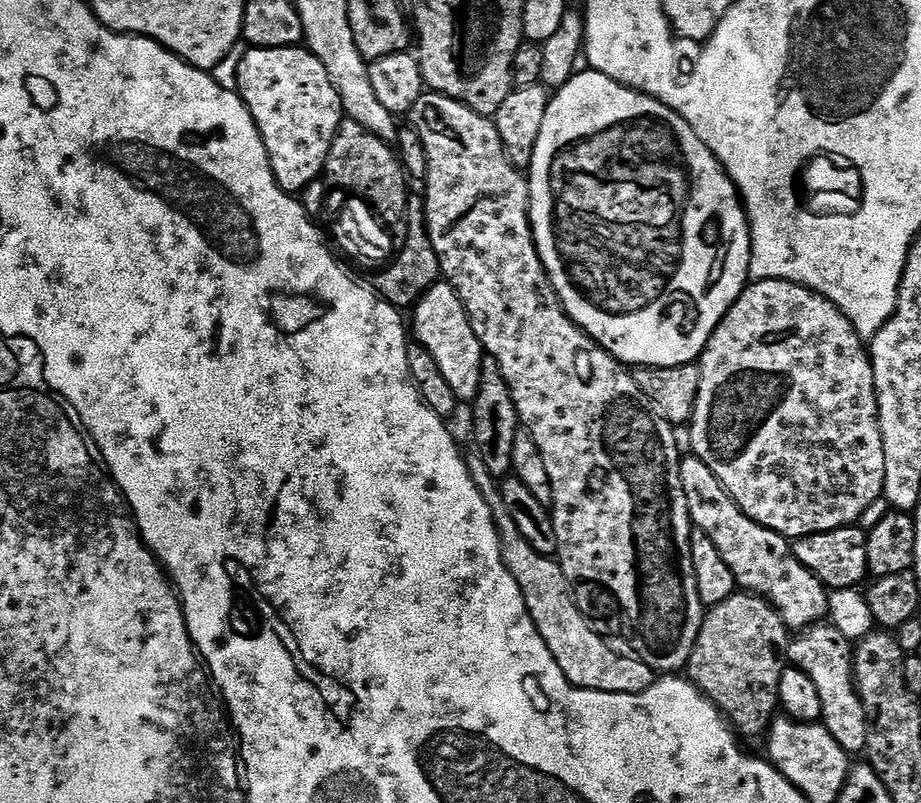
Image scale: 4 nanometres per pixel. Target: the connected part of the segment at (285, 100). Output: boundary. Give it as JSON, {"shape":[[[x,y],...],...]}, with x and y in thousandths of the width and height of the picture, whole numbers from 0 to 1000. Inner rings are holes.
{"shape":[[[330,57],[319,60],[270,59],[267,72],[263,72],[263,82],[258,82],[256,113],[261,116],[263,127],[271,137],[280,157],[282,171],[289,182],[295,215],[306,238],[314,242],[326,242],[342,224],[349,223],[352,219],[354,197],[358,192],[358,177],[363,177],[363,167],[367,162],[369,151],[375,148],[375,142],[367,112],[358,102],[358,92],[354,92],[354,82],[345,77],[343,68],[336,65]]]}

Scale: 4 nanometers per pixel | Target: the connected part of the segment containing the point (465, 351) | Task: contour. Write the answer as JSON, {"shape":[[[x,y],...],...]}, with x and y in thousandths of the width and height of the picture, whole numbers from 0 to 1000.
{"shape":[[[474,351],[452,375],[445,392],[445,413],[451,427],[463,431],[463,436],[471,441],[471,451],[476,451],[476,461],[480,461],[484,476],[489,476],[489,486],[493,486],[496,499],[516,498],[528,440],[519,426],[519,416],[515,416],[515,406],[510,406],[502,371],[497,371],[497,366],[486,352]]]}

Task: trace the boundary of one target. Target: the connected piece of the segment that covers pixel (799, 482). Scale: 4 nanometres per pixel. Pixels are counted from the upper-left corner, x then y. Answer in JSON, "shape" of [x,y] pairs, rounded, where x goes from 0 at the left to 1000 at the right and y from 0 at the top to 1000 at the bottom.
{"shape":[[[825,346],[813,352],[807,366],[799,372],[797,381],[784,396],[784,401],[769,422],[758,450],[762,476],[758,481],[758,501],[754,506],[754,516],[749,524],[751,533],[750,562],[780,595],[790,619],[808,636],[814,646],[823,650],[823,655],[832,655],[832,660],[840,660],[846,667],[856,669],[862,675],[872,667],[900,663],[928,654],[933,649],[936,635],[945,630],[945,625],[957,621],[962,600],[962,563],[958,560],[958,538],[953,526],[953,501],[949,481],[949,461],[944,435],[939,425],[923,406],[923,396],[906,381],[895,369],[882,364],[870,354],[859,354],[852,349]]]}

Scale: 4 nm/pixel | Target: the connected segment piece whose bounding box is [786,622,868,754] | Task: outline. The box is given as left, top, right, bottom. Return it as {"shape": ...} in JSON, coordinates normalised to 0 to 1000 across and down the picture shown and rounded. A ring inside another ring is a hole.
{"shape":[[[887,775],[881,782],[865,786],[857,796],[853,822],[859,831],[870,832],[884,849],[888,858],[890,873],[893,873],[893,889],[890,897],[906,914],[906,924],[914,929],[922,939],[937,938],[942,930],[942,890],[936,879],[936,869],[929,863],[929,846],[925,843],[925,813],[927,811],[926,798],[919,795],[912,785],[908,783],[902,775]]]}

